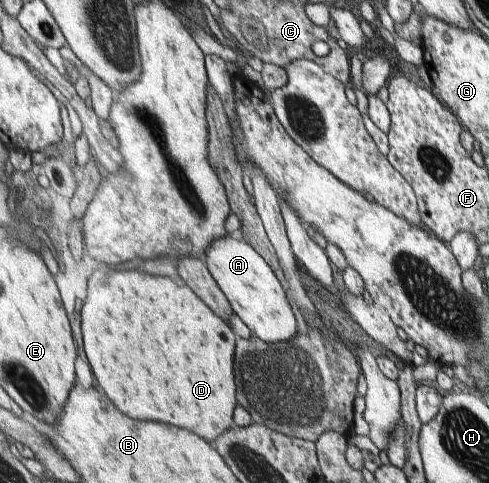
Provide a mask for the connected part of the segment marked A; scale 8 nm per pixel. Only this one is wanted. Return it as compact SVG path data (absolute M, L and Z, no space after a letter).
M226 235L211 242L205 250L204 261L232 310L243 320L252 335L264 342L275 343L289 341L298 334L296 319L288 303L288 292L267 259L251 243L238 235Z

